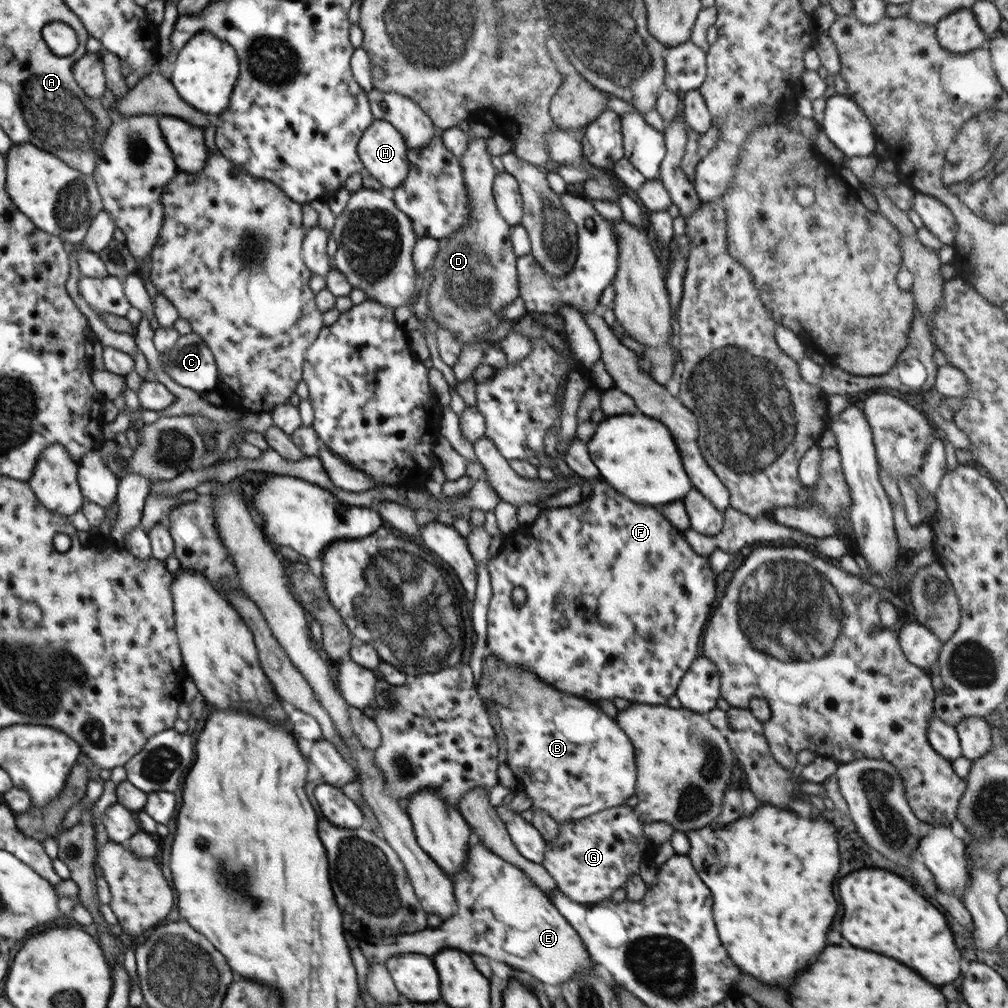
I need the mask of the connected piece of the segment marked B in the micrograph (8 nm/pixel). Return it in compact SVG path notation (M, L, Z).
M492 650L483 658L482 676L481 685L476 685L479 696L485 707L489 698L496 708L506 736L506 764L518 783L524 785L532 799L533 810L542 810L557 822L580 820L608 808L625 805L628 798L635 795L637 763L634 748L620 725L608 717L596 702L562 692L523 666L503 664Z

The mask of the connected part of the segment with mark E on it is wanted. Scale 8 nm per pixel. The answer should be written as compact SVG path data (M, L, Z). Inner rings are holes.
M471 833L469 855L461 870L451 878L457 911L435 929L398 936L376 937L359 943L366 960L384 963L392 956L416 952L426 956L452 947L483 954L528 972L552 992L575 974L591 972L593 960L576 929L558 912L550 898L513 864L502 860L476 834Z

